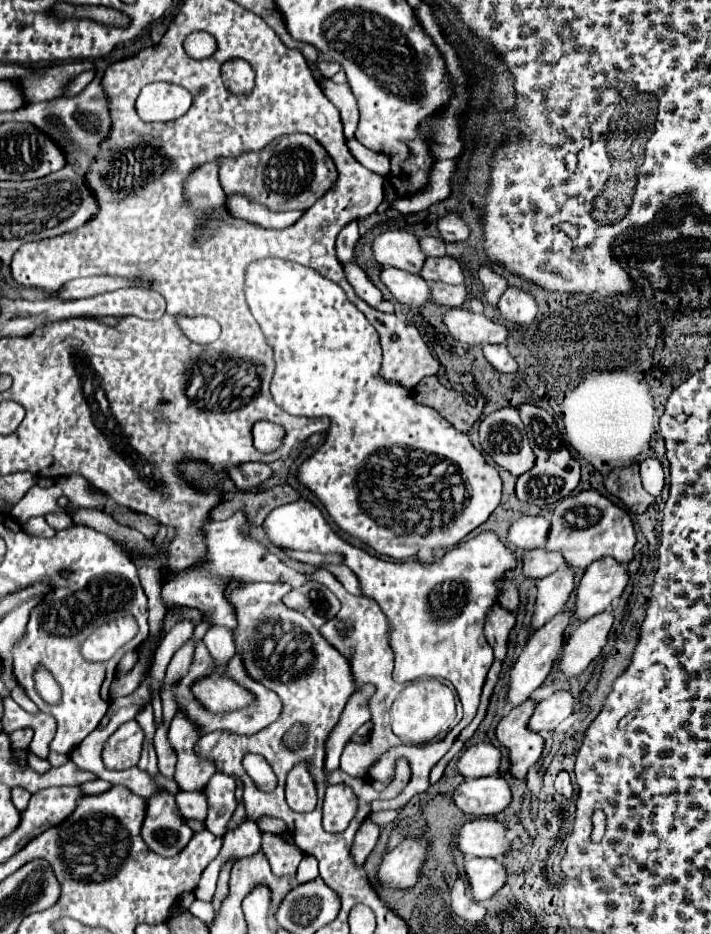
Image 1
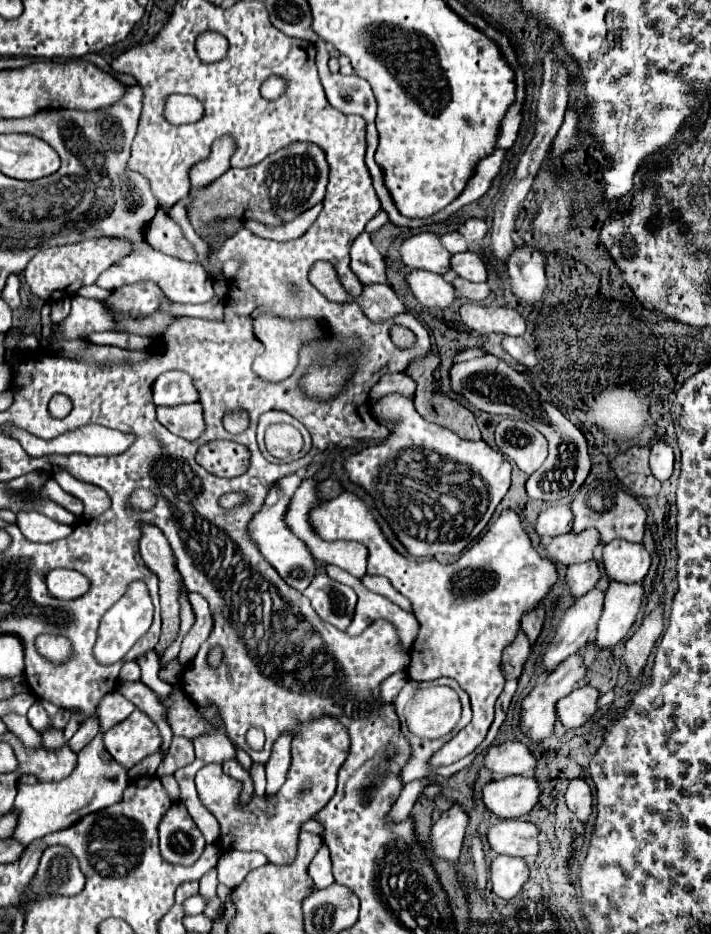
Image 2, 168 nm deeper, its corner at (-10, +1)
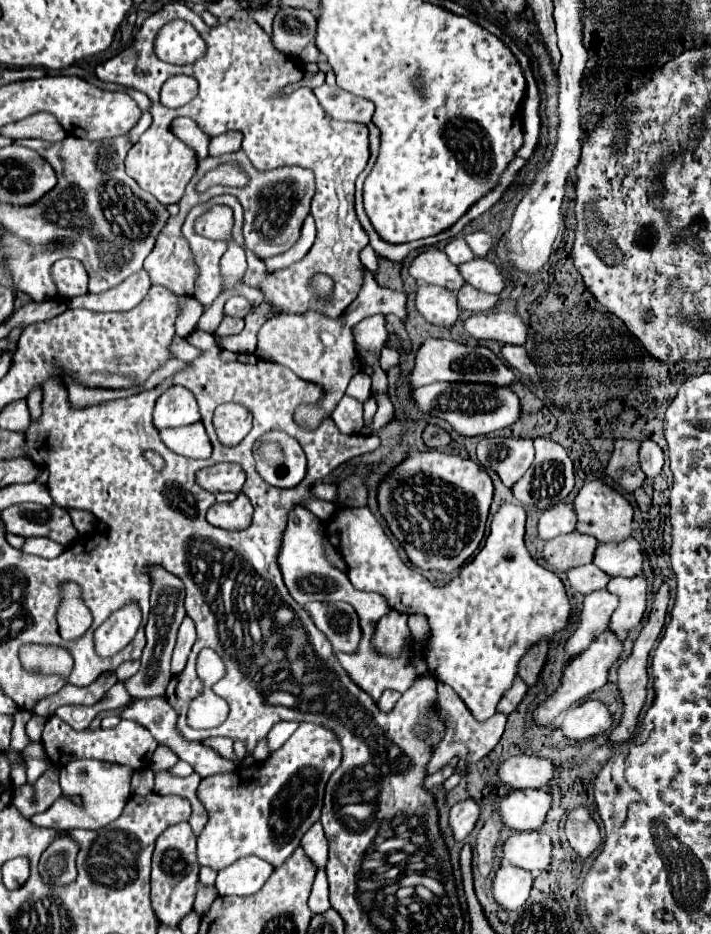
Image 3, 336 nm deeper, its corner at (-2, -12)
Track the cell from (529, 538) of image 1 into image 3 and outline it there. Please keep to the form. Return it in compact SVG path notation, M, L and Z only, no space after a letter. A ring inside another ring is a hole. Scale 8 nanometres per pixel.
M557 503L539 517L539 537L543 541L549 541L557 535L571 533L575 531L575 519L577 515L571 503Z

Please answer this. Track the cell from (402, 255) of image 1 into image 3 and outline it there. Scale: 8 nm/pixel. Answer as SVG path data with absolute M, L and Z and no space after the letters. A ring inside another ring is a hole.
M429 249L417 255L409 267L409 273L423 283L439 285L449 291L459 291L465 285L465 279L459 273L459 267L453 265L447 255L439 249Z

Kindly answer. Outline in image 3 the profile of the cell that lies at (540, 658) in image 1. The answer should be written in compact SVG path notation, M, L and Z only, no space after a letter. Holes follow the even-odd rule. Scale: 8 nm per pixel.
M607 589L593 591L585 597L577 629L565 643L569 655L579 655L589 647L593 639L597 639L603 631L609 629L609 619L617 609L617 603L617 597L613 597L613 593L609 593Z

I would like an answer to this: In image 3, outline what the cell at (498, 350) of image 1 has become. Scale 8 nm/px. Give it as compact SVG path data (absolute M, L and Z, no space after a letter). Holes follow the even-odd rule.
M505 345L505 347L503 347L503 357L505 357L505 361L507 361L513 369L521 371L523 375L533 377L533 375L537 373L537 367L535 367L533 361L527 357L525 347L521 347L521 345Z

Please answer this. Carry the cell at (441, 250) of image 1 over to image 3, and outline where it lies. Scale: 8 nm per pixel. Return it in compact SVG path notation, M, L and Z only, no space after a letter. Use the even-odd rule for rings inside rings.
M455 237L455 239L451 239L451 241L445 245L445 249L443 249L443 251L447 253L447 257L449 257L455 265L467 263L469 259L473 259L473 257L475 257L475 253L473 253L473 251L469 251L469 245L465 243L465 239L463 239L463 237Z

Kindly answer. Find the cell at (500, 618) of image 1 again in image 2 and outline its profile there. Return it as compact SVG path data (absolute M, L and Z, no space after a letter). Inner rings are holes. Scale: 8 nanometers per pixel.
M519 630L513 644L509 648L505 648L505 652L503 652L501 670L503 670L505 678L519 678L521 676L523 664L529 658L529 646L531 646L529 638L523 634L523 630Z

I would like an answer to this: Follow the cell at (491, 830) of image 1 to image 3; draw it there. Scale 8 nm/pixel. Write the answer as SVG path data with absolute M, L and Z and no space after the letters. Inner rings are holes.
M523 831L511 835L503 843L503 863L541 875L551 863L551 839L539 831Z

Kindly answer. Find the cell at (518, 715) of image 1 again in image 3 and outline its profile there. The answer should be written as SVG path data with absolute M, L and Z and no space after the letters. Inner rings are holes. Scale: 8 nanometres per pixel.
M611 631L601 633L601 637L597 637L597 641L593 641L583 653L579 653L579 655L565 667L565 671L563 671L563 681L561 681L559 689L557 689L545 703L541 703L541 705L535 709L535 713L533 713L533 715L535 715L535 721L537 721L539 725L551 725L553 719L555 719L561 711L565 711L571 703L581 701L581 699L587 697L589 693L601 689L601 687L607 683L609 669L617 663L621 651L623 651L623 643L621 643L621 639L619 639L615 633L611 633Z

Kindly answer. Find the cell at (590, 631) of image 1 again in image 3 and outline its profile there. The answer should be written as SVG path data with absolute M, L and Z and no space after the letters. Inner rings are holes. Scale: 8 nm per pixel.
M643 573L637 577L613 577L607 589L619 597L619 607L611 617L609 631L627 635L627 631L641 623L647 605L647 579Z

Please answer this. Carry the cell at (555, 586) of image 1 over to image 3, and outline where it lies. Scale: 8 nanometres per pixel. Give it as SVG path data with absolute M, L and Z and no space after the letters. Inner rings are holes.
M585 565L585 567L573 567L567 571L567 579L571 583L573 589L577 589L579 593L587 595L591 591L603 589L609 583L609 575L601 569L597 569L597 565Z

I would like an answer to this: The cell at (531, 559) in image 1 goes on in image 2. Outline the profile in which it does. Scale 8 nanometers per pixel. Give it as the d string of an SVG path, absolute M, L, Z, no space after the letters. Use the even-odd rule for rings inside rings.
M587 528L581 534L561 534L551 540L545 548L547 558L561 562L565 566L587 562L593 558L593 548L599 544L599 532L595 528Z

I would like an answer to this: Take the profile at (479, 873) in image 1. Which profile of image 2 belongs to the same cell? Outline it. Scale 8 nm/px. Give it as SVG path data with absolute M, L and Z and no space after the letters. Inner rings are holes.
M497 856L491 862L491 882L493 892L499 898L513 898L521 892L523 884L527 882L529 868L523 858L511 858L511 856Z

